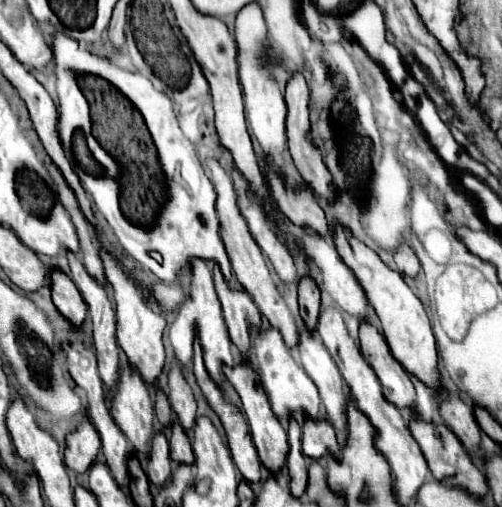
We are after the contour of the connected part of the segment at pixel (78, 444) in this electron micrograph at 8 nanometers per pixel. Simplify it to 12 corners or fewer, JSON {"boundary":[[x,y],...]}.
{"boundary":[[87,418],[67,436],[65,466],[83,474],[101,442]]}

